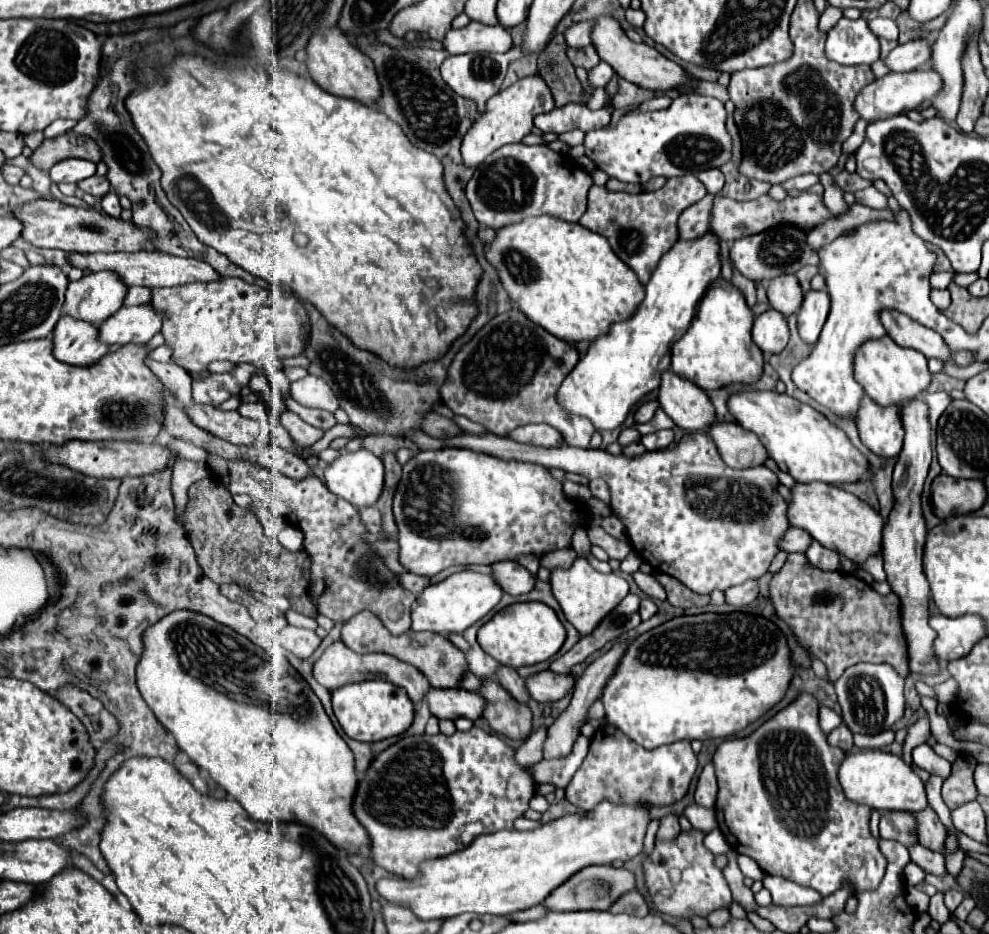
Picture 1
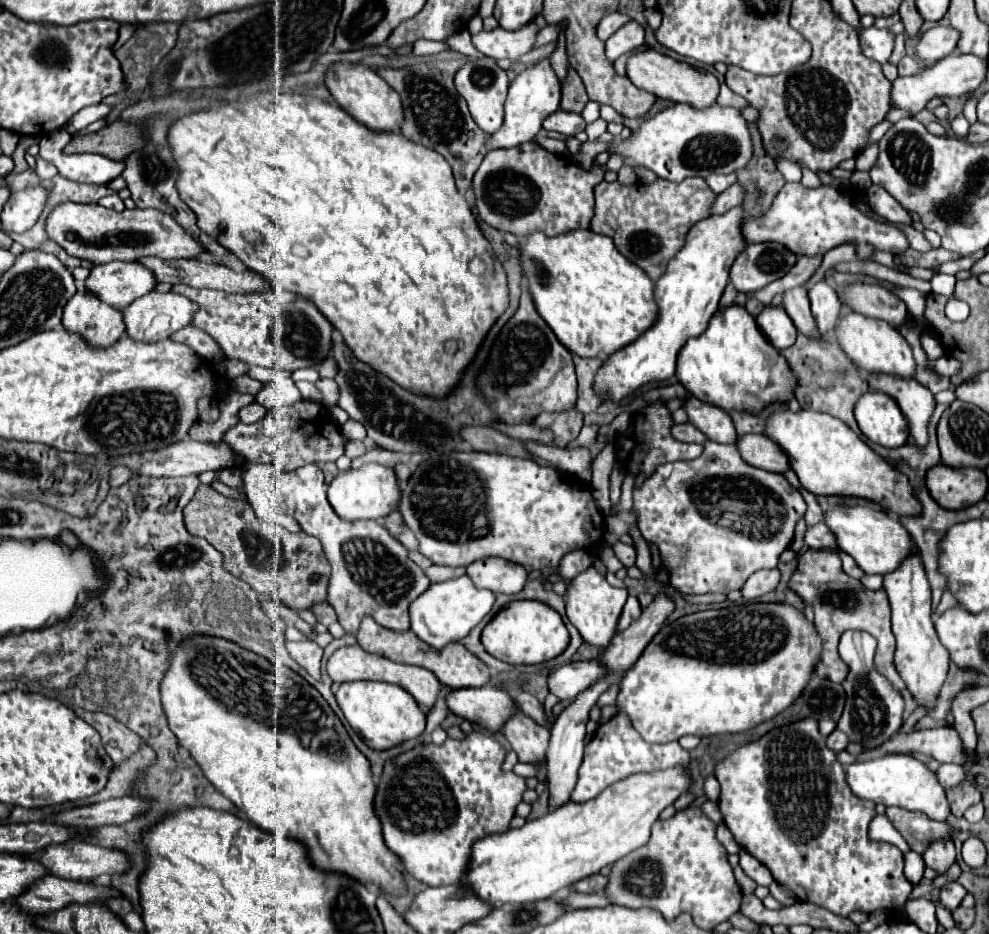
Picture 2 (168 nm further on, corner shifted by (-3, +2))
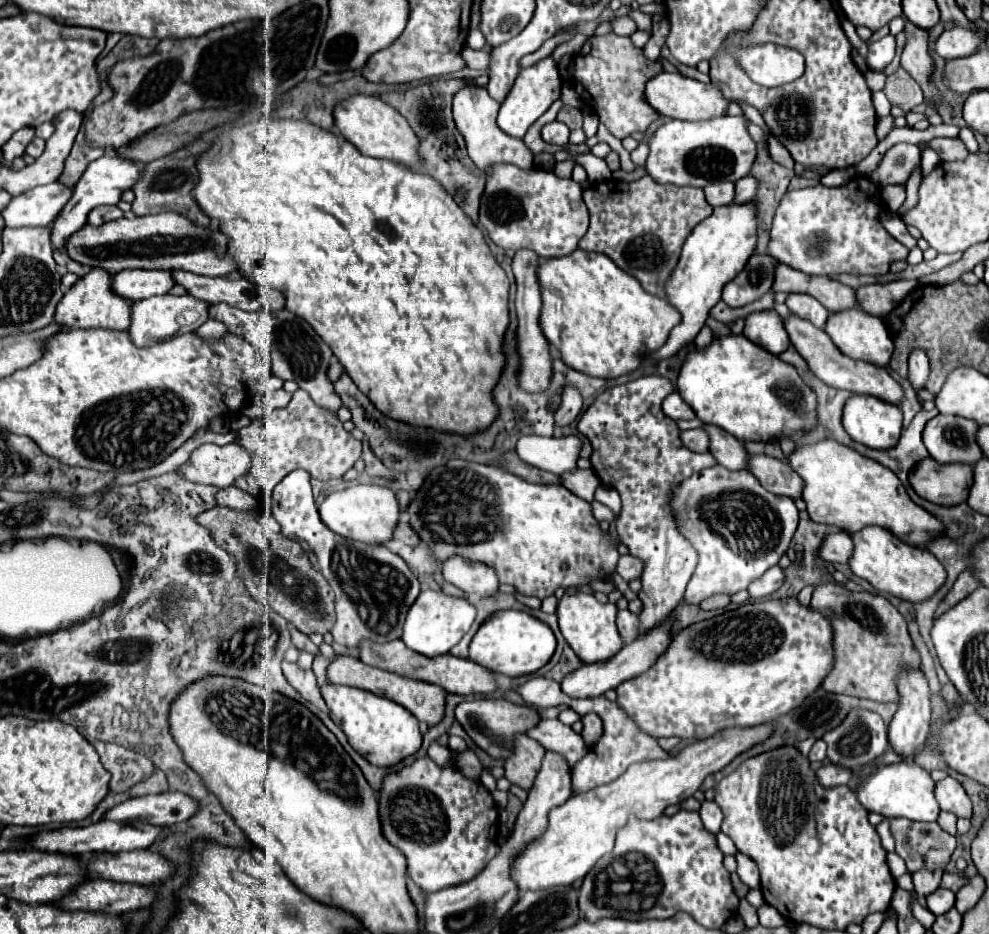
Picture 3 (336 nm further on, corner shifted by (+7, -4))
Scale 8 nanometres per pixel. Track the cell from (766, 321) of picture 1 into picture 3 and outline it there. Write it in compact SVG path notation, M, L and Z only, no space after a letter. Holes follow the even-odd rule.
M775 309L749 313L745 319L743 335L749 341L753 341L755 345L769 351L771 355L779 355L791 345L783 319L779 317L779 313Z

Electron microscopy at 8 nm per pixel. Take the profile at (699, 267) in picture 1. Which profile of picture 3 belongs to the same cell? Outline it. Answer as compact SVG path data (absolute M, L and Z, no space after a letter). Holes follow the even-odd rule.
M753 201L741 205L731 203L725 207L715 207L713 215L693 229L693 233L683 245L681 259L665 285L667 299L683 315L683 321L677 327L673 327L667 343L659 351L647 353L645 361L659 363L661 359L675 355L683 345L695 339L705 319L709 317L709 309L719 303L723 287L747 265L755 247L757 247L757 203Z

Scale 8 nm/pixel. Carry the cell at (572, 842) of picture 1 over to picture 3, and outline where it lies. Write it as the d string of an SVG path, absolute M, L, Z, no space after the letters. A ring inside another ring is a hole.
M771 723L755 727L727 727L717 731L713 737L687 745L667 759L633 763L613 783L569 797L565 805L551 809L547 831L529 843L529 847L525 847L525 851L521 851L513 861L511 877L519 885L519 891L525 893L541 887L571 885L575 879L583 879L601 855L613 851L617 831L623 829L631 817L655 819L663 815L665 807L691 797L705 777L721 771L737 755L769 739L773 731L775 727Z

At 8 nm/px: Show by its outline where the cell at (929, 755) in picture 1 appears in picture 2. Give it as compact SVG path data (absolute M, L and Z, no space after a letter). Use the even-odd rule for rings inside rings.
M941 765L937 769L937 779L943 787L955 787L963 781L963 767L961 765Z

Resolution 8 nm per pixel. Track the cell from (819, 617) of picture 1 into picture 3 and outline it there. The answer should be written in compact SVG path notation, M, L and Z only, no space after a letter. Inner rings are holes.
M837 583L817 585L811 599L811 609L817 609L833 623L835 667L825 677L823 689L853 697L863 697L879 703L899 703L897 677L905 669L921 669L921 657L909 637L903 615L881 595L867 591L847 591Z

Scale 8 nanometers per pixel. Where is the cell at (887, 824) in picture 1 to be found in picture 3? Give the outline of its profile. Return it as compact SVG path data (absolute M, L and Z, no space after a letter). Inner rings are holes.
M891 819L895 851L905 859L907 871L945 869L949 863L955 837L945 833L937 823L915 823L907 819Z

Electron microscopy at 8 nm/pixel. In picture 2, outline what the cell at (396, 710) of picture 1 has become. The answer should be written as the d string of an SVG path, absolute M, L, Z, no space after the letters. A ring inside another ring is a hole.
M355 681L341 683L337 693L337 705L341 707L351 729L377 751L391 749L407 739L413 739L425 729L425 713L419 709L417 701L399 685L379 683L379 681Z

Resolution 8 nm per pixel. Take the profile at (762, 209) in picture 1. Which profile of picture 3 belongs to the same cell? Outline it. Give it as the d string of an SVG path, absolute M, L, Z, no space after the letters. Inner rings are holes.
M855 175L841 187L825 187L819 183L815 187L789 191L781 199L781 205L773 217L769 255L773 255L779 263L785 263L807 275L887 275L891 261L905 261L909 251L901 243L897 243L881 225L879 215L883 213L883 209L885 205L881 199L881 189L865 175Z

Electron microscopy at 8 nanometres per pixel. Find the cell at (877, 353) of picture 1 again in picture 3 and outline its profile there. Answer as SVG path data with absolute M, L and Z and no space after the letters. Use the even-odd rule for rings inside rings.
M847 309L847 311L831 313L823 329L831 337L831 341L839 347L839 351L845 353L847 357L885 367L893 355L893 341L891 341L887 327L883 325L883 321L879 317L863 313L859 309Z

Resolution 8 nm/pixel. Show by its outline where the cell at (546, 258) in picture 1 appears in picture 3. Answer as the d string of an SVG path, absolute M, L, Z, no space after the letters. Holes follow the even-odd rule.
M577 249L567 257L555 257L549 261L543 259L539 267L539 283L543 295L539 319L549 345L561 353L565 365L591 377L617 379L633 373L643 365L641 353L647 355L649 351L657 351L667 341L669 331L681 323L681 315L669 301L645 293L637 279L621 271L607 255Z

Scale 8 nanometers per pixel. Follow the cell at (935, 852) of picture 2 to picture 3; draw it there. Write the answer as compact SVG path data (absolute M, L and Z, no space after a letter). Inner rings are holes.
M917 871L917 873L913 873L915 893L923 895L923 897L931 895L939 887L941 875L943 875L943 871Z

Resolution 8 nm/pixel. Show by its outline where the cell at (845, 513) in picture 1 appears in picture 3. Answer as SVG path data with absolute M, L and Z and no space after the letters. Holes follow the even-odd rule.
M865 527L859 533L853 533L851 539L855 545L853 557L849 561L851 571L857 577L869 581L879 593L891 593L907 603L921 603L927 601L947 579L947 571L935 559L935 555L931 555L927 549L911 547L899 541L881 527Z

